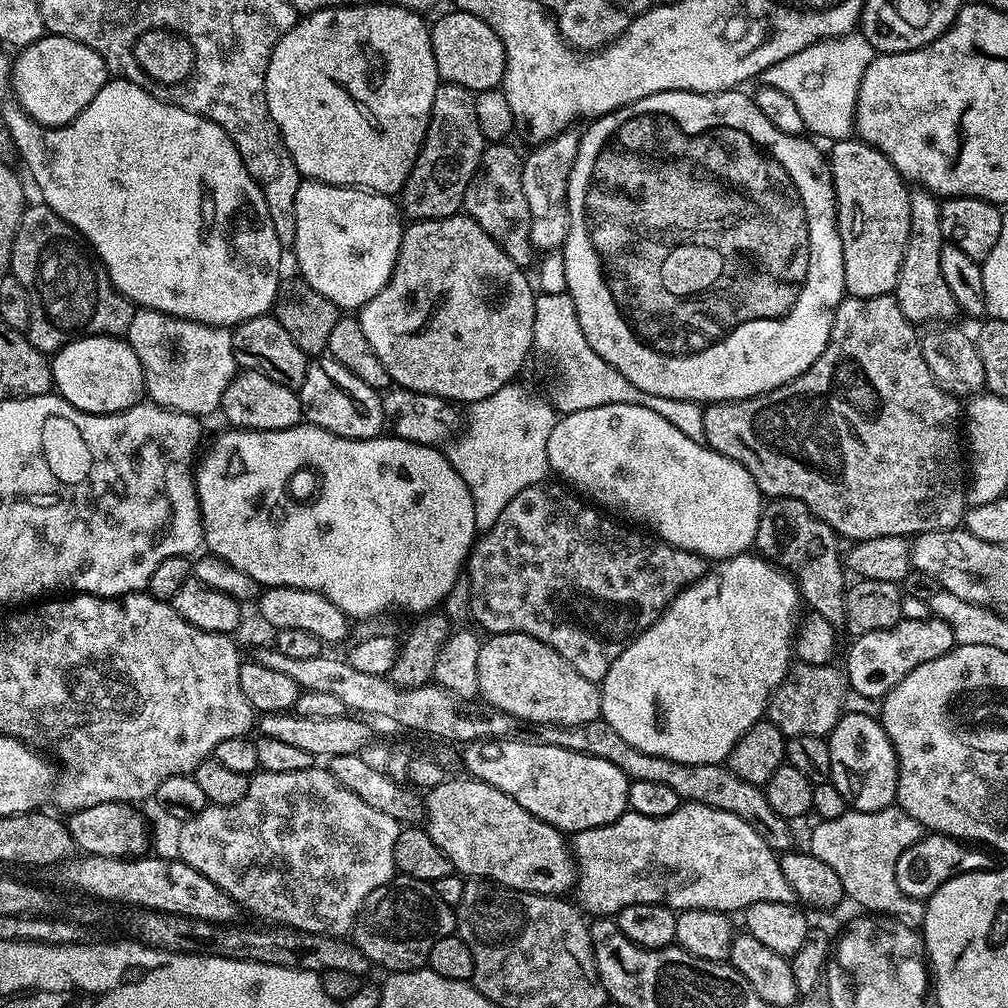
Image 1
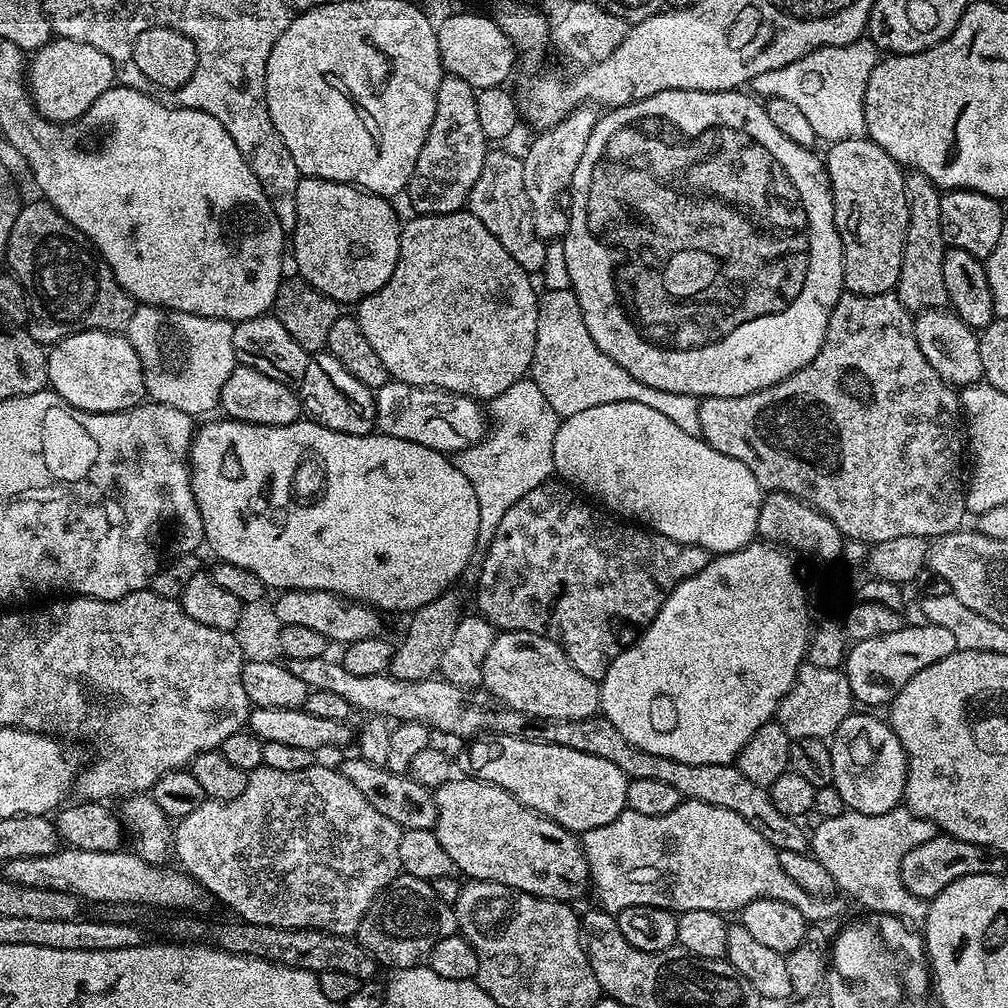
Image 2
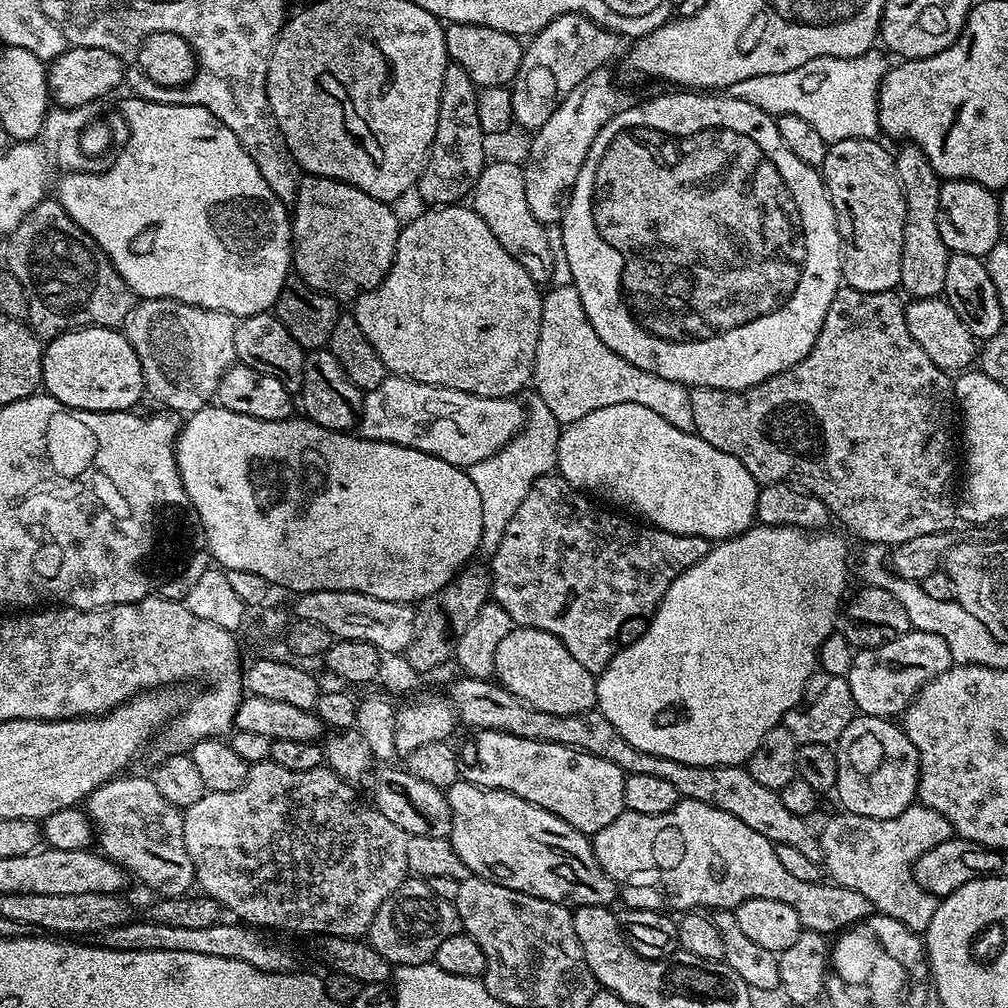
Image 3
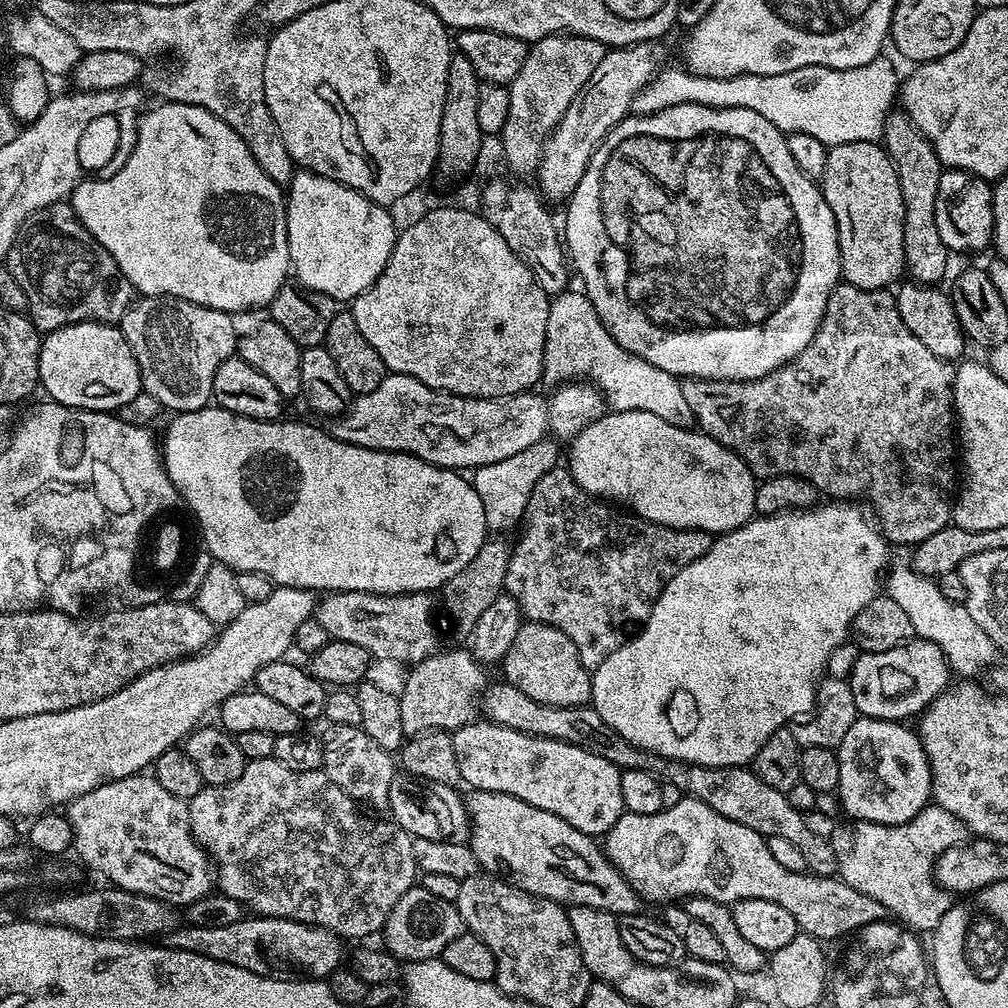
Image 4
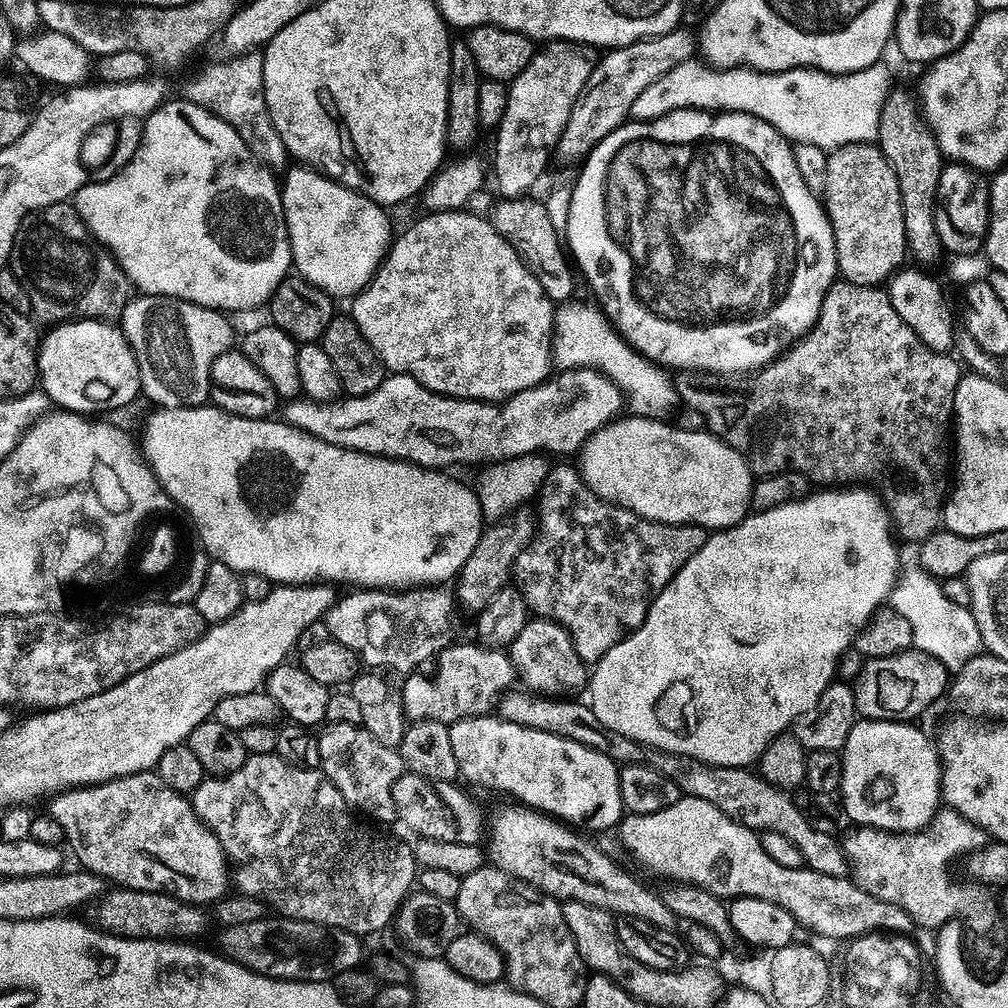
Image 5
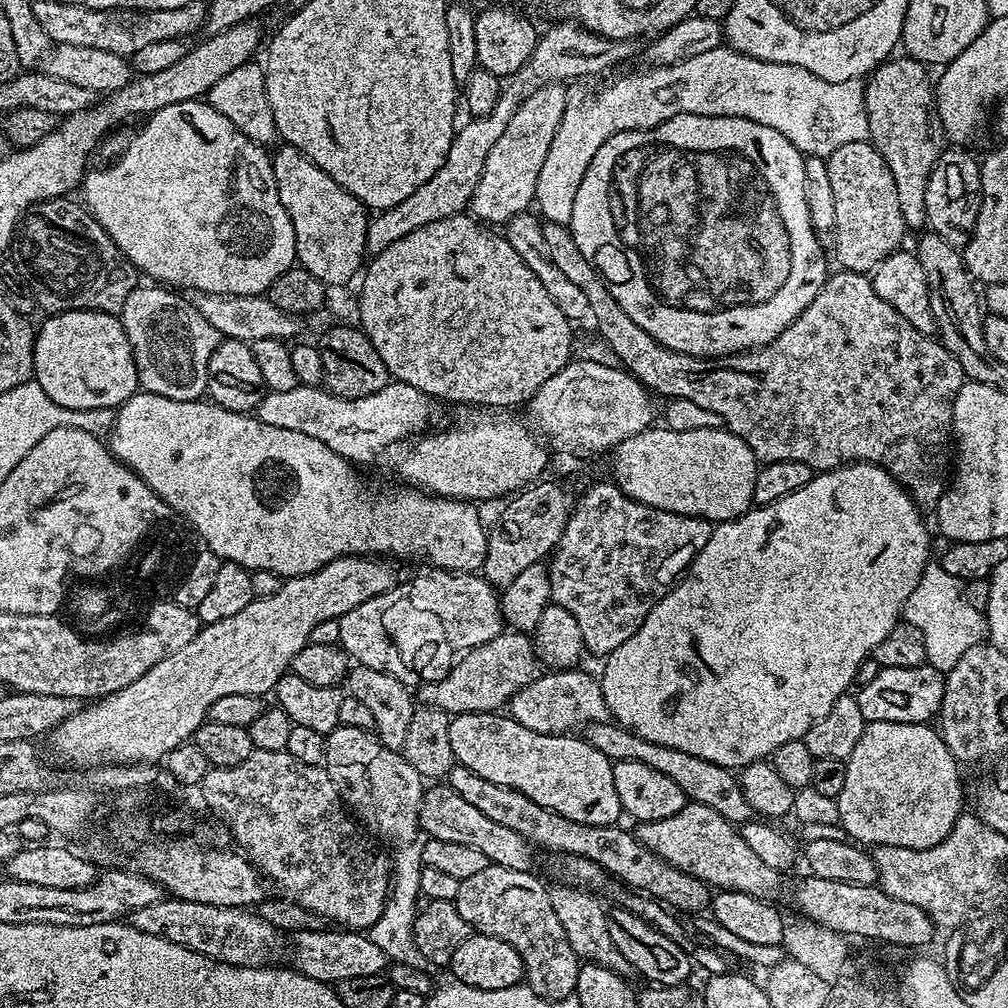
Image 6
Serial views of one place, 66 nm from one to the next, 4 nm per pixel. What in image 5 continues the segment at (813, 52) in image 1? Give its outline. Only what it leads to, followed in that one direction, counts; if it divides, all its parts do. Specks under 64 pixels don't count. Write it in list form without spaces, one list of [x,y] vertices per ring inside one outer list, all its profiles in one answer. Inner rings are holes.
[[[694,59],[682,62],[682,66],[674,66],[674,70],[670,70],[666,74],[662,74],[654,82],[650,82],[650,86],[646,86],[646,90],[642,90],[642,94],[638,94],[638,98],[634,98],[634,102],[630,109],[630,116],[633,120],[653,120],[654,118],[665,116],[674,110],[682,110],[683,108],[703,108],[706,112],[714,113],[745,112],[754,118],[762,118],[762,122],[766,122],[770,126],[774,126],[774,130],[778,130],[782,133],[782,135],[784,135],[784,139],[791,142],[793,145],[813,144],[819,148],[831,150],[833,148],[841,148],[847,144],[862,144],[876,140],[882,106],[891,91],[893,82],[892,72],[886,65],[884,65],[884,62],[871,64],[857,72],[847,72],[844,76],[833,76],[830,72],[820,72],[816,68],[791,68],[785,72],[759,72],[753,68],[745,68],[743,66],[738,68],[717,68],[707,62],[701,62],[699,59]]]

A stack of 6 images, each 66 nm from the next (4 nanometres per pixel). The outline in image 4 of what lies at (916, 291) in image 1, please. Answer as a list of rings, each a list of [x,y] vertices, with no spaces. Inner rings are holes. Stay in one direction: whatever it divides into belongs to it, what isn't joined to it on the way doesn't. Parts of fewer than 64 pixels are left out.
[[[903,110],[889,111],[884,119],[882,147],[896,166],[898,186],[902,190],[904,203],[904,266],[907,275],[915,283],[941,283],[940,279],[948,272],[948,247],[938,235],[936,203],[938,202],[938,182],[942,165],[932,143],[920,132],[920,128]]]

